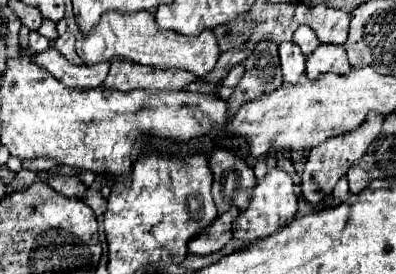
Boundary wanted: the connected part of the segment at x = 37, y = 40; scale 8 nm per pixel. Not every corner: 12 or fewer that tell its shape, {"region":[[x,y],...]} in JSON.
{"region":[[30,31],[30,53],[42,53],[50,39]]}

